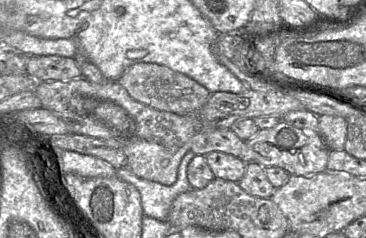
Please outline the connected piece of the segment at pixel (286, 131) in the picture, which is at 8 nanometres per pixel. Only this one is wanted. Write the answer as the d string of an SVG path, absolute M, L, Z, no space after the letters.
M281 122L273 128L257 132L247 145L253 152L253 162L264 168L281 167L290 175L310 176L327 171L331 149L326 145L319 132L304 130L290 123Z

